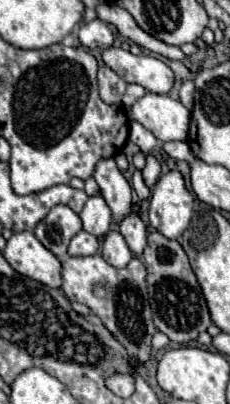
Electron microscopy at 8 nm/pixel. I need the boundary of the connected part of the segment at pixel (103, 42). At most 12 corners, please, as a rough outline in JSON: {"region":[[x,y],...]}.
{"region":[[103,20],[81,24],[79,42],[85,48],[105,50],[113,32]]}

